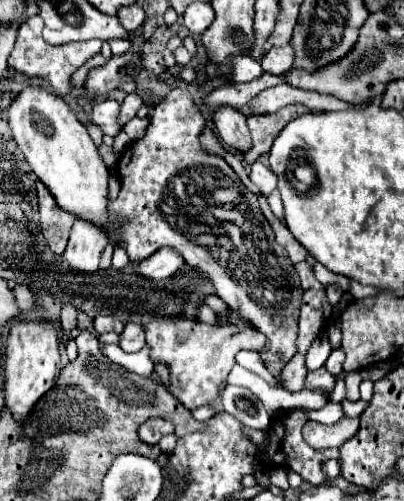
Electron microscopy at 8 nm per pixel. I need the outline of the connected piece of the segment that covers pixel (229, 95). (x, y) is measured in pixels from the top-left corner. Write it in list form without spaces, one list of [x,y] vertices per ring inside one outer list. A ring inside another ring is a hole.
[[[263,74],[259,80],[253,80],[249,84],[227,84],[227,86],[219,86],[217,90],[213,90],[209,94],[207,104],[211,108],[215,108],[215,106],[233,106],[235,110],[239,110],[251,98],[255,98],[259,92],[263,92],[265,88],[277,86],[277,84],[283,84],[283,80],[279,76]]]

